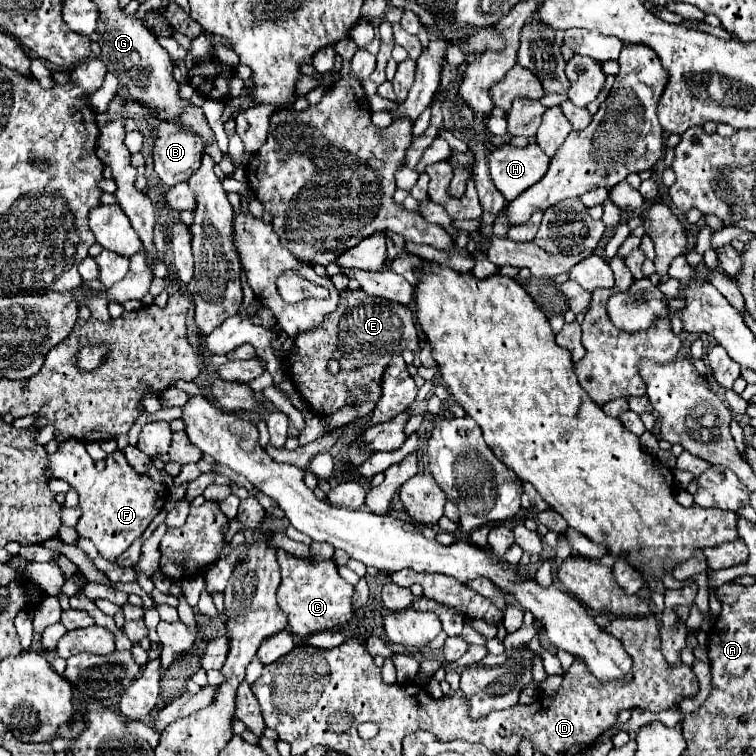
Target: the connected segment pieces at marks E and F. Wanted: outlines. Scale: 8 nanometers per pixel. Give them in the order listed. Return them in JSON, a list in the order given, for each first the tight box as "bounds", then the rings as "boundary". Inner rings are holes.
[{"bounds":[282,289,418,415],"boundary":[[[344,289],[340,293],[338,307],[326,315],[318,327],[300,333],[294,339],[294,345],[294,353],[282,355],[290,381],[314,413],[332,415],[354,401],[376,403],[382,395],[382,373],[390,359],[400,355],[404,349],[416,351],[418,335],[412,311],[406,305],[402,307],[396,301],[370,297],[362,293],[362,289]],[[328,359],[336,359],[340,363],[340,371],[336,375],[328,371]]]},{"bounds":[48,441,167,561],"boundary":[[[66,441],[58,447],[56,453],[48,455],[50,471],[54,471],[54,479],[68,481],[80,495],[82,517],[78,521],[78,535],[94,541],[100,555],[108,561],[114,561],[122,555],[150,525],[150,521],[160,513],[167,501],[166,487],[148,475],[136,473],[122,451],[108,455],[106,469],[98,471],[92,463],[92,457],[86,453],[84,443]]]}]

